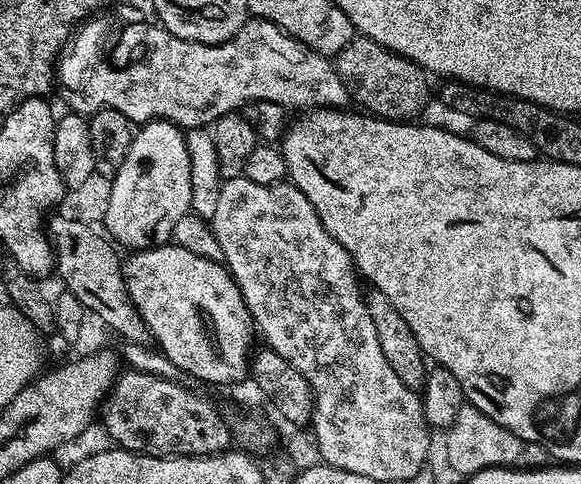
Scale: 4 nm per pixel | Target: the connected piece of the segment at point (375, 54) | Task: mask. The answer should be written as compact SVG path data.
M355 36L335 56L337 75L343 80L350 99L358 102L362 111L370 115L384 118L391 122L409 122L429 102L429 82L426 71L422 70L419 64L407 60L402 54L396 54L386 46L381 46L375 40L364 36Z

